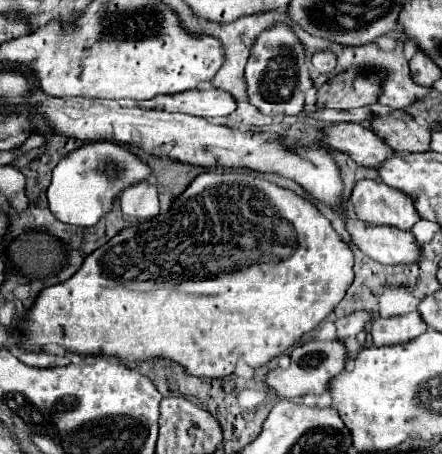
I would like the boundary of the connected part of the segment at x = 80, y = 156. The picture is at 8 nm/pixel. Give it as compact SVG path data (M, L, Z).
M111 142L85 144L71 154L67 154L53 170L53 180L47 190L49 210L53 216L65 224L73 226L95 226L113 204L113 198L127 186L145 180L151 174L149 166L131 154L125 146Z

